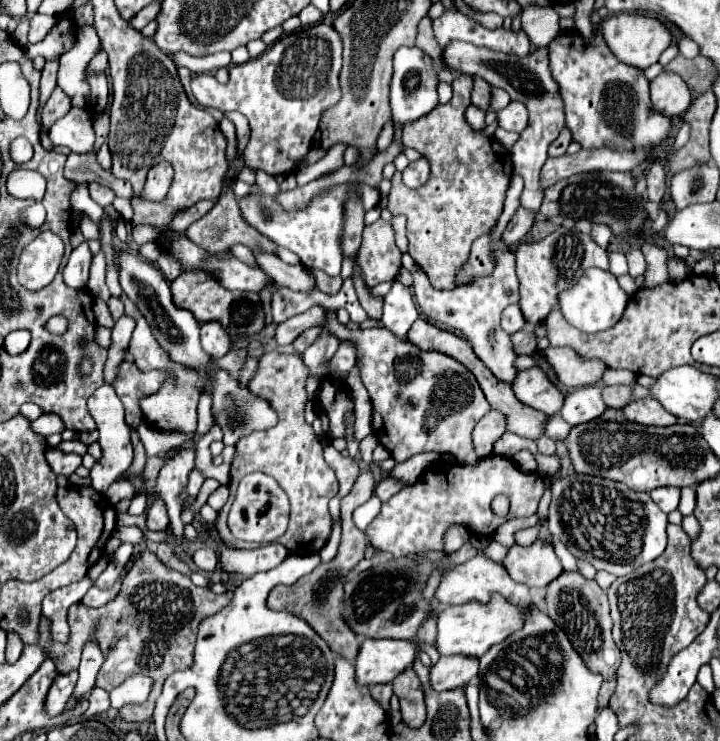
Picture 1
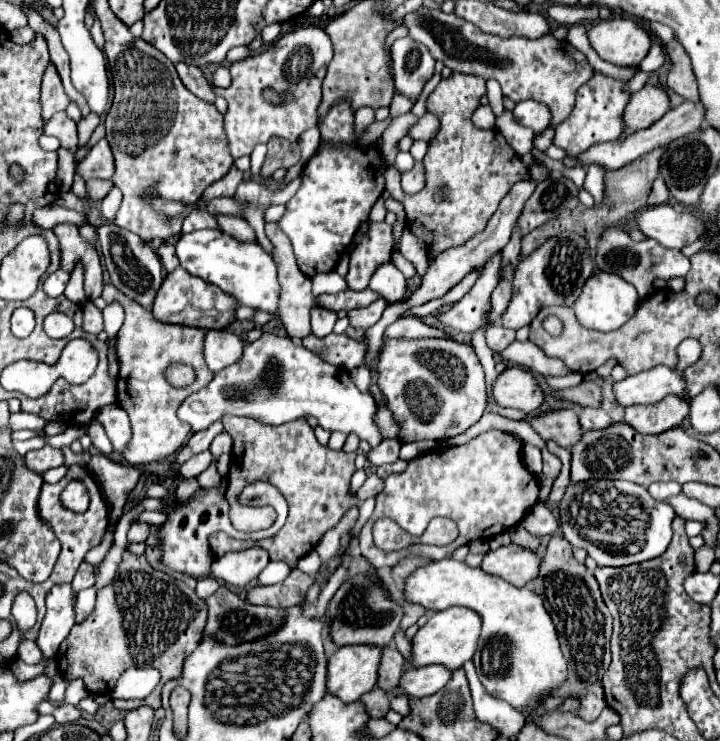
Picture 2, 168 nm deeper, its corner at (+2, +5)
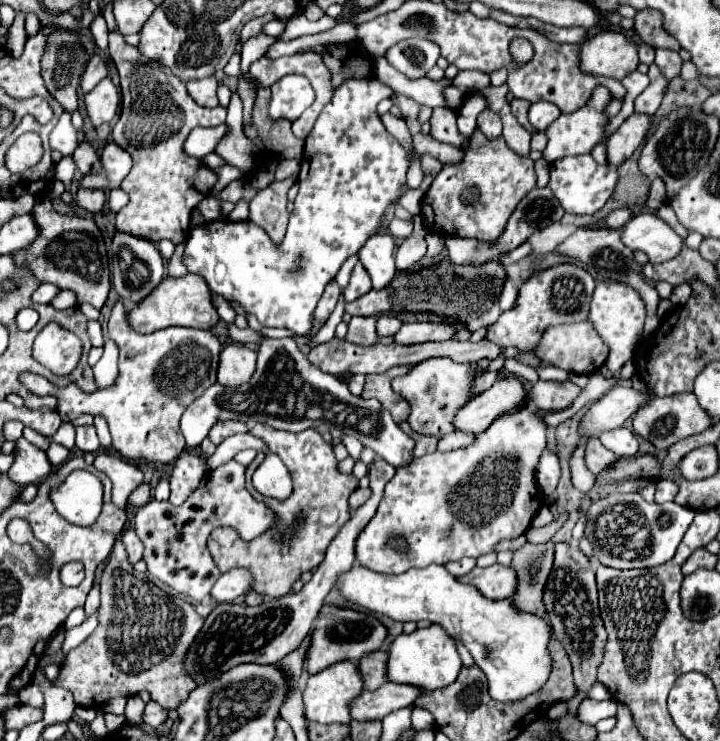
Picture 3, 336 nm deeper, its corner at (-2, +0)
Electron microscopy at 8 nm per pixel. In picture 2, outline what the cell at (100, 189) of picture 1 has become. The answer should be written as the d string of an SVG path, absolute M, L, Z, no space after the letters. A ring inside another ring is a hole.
M88 180L86 182L86 190L88 190L88 196L90 196L90 200L94 200L94 202L98 202L98 200L102 200L110 190L112 190L112 180Z

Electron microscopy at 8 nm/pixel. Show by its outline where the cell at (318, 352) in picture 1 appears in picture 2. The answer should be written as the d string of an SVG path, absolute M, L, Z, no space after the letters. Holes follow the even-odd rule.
M312 308L312 334L328 336L336 324L336 312L324 308Z

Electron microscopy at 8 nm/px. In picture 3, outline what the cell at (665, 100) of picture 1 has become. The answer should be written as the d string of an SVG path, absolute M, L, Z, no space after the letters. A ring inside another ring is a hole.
M634 113L628 121L624 121L622 127L608 137L608 149L606 149L608 165L620 167L644 143L648 131L650 131L648 115Z

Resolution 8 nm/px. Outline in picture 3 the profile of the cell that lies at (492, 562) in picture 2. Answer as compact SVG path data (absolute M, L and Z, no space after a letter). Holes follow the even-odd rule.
M492 565L486 569L474 567L470 573L458 577L464 585L474 585L486 599L508 599L514 593L516 587L516 573L510 567Z

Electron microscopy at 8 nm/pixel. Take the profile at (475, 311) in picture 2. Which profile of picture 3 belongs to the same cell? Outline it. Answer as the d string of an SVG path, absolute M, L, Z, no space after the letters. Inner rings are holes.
M406 323L392 337L398 345L414 345L426 341L446 341L452 339L454 327L450 323Z

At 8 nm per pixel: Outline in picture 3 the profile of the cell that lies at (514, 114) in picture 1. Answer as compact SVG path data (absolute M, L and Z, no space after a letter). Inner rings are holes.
M540 101L540 103L532 103L528 117L530 117L530 123L532 123L538 131L544 131L554 119L560 117L560 113L562 113L562 111L558 109L558 105L554 105L554 103L550 103L550 101Z

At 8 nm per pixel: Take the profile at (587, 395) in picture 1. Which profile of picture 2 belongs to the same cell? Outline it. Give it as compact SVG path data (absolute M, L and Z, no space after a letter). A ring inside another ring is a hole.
M582 408L578 414L578 420L584 430L600 430L610 426L612 422L612 418L602 408Z

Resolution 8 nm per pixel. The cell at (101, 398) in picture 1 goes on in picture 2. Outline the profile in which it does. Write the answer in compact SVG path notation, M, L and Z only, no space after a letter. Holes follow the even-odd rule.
M92 420L92 422L86 426L86 434L92 438L92 444L94 444L94 448L96 448L100 454L112 456L114 448L112 448L112 442L108 440L108 436L106 436L106 428L102 426L102 422Z

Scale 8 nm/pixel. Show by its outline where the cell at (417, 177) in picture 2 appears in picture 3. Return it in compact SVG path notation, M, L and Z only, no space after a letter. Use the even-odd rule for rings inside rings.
M410 189L406 191L402 197L400 197L400 205L410 211L412 215L416 215L420 211L420 205L422 205L422 197L424 197L424 191L422 189Z

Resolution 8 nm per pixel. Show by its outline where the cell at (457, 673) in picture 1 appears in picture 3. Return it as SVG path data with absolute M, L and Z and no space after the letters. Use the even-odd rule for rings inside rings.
M384 683L376 691L362 691L350 701L350 717L356 721L384 719L388 713L412 705L420 693L422 691L412 685Z

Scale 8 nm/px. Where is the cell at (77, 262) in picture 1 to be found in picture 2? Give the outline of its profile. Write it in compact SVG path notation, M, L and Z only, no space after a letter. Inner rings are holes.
M58 270L58 272L50 274L46 278L46 282L44 282L46 294L48 296L60 296L60 294L64 294L64 288L66 288L68 280L70 280L70 274L66 270Z

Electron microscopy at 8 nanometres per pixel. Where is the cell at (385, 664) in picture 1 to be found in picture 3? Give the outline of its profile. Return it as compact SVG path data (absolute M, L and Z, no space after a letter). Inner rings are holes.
M342 661L338 665L330 665L324 671L310 675L306 681L306 689L302 693L302 701L304 701L304 715L308 723L348 723L350 721L350 711L348 711L348 703L358 697L358 693L362 691L362 677L358 673L356 663L352 661Z

